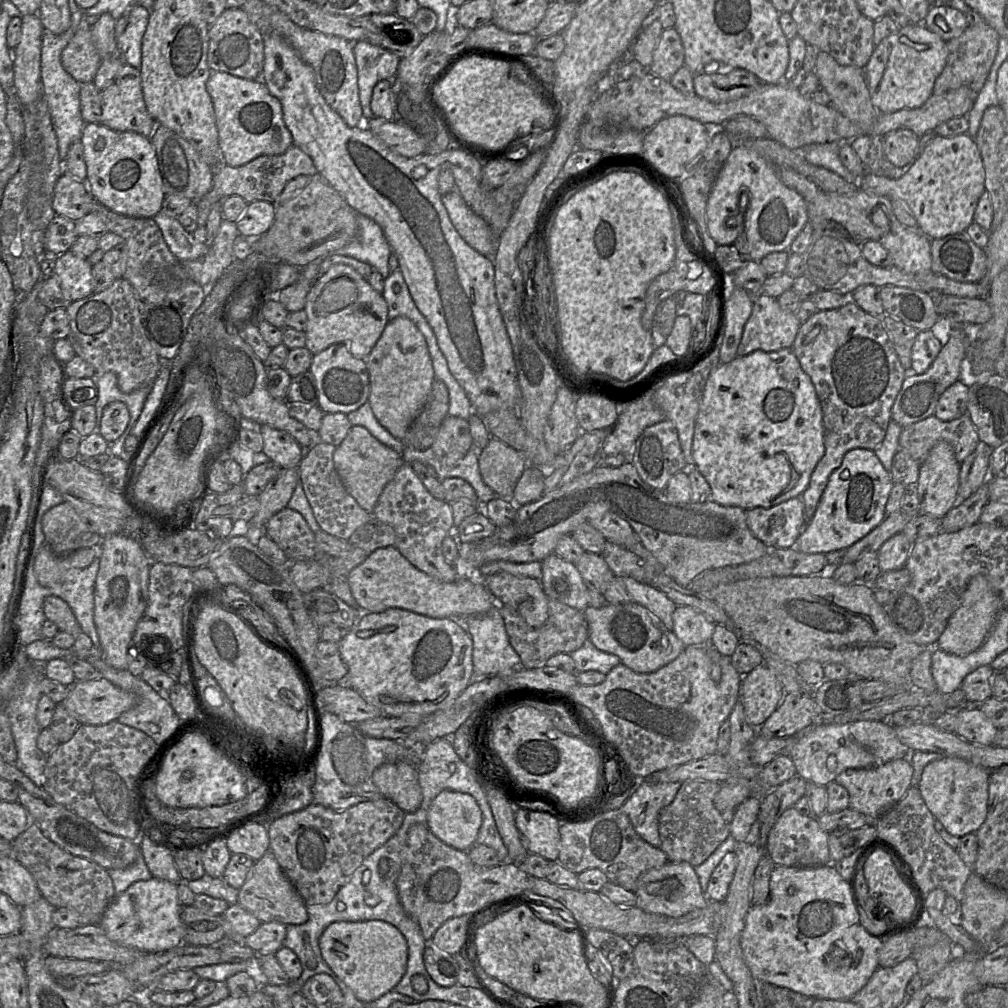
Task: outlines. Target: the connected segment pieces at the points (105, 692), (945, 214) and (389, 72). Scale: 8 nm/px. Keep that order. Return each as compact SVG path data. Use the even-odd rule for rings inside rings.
M102 677L76 681L61 703L80 725L97 726L117 720L136 704L136 697Z
M968 134L954 137L936 136L923 150L918 159L898 176L882 176L865 173L857 181L857 189L868 194L902 200L918 223L918 231L930 240L965 233L974 222L973 217L980 197L985 189L985 169L975 139Z
M365 41L350 42L357 67L357 84L362 116L374 117L371 98L375 85L382 80L396 77L400 58L392 52Z

